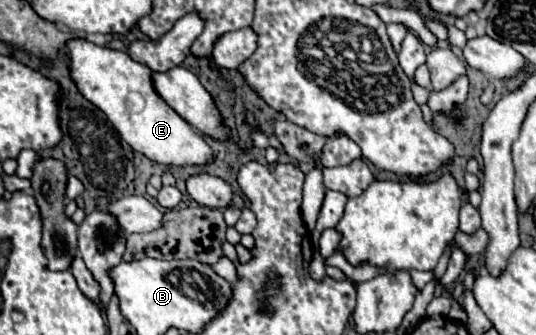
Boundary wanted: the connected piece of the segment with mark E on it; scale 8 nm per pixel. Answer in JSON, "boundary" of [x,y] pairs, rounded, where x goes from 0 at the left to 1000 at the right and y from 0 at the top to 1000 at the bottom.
{"boundary":[[[160,113],[127,119],[123,149],[131,173],[127,209],[149,281],[198,340],[224,412],[235,418],[250,448],[265,454],[287,484],[325,496],[384,490],[399,478],[399,460],[381,412],[366,400],[343,352],[317,328],[302,293],[295,293],[284,257],[284,209],[276,197],[250,185],[228,149],[183,137]]]}

